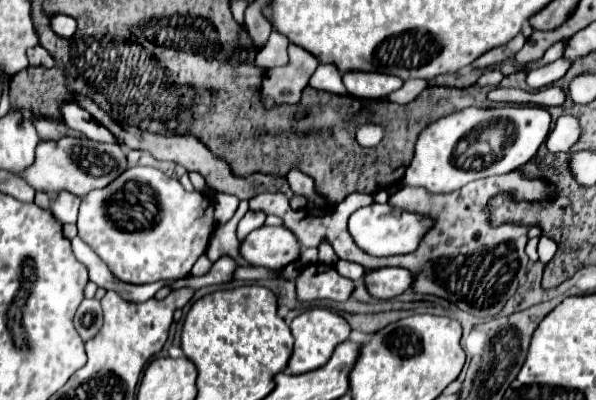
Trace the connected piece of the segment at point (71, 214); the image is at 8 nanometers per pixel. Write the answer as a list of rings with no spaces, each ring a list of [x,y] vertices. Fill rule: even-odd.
[[[60,191],[56,199],[52,199],[52,207],[50,211],[54,213],[54,217],[62,223],[76,223],[78,217],[78,207],[80,207],[80,199],[72,193]]]

